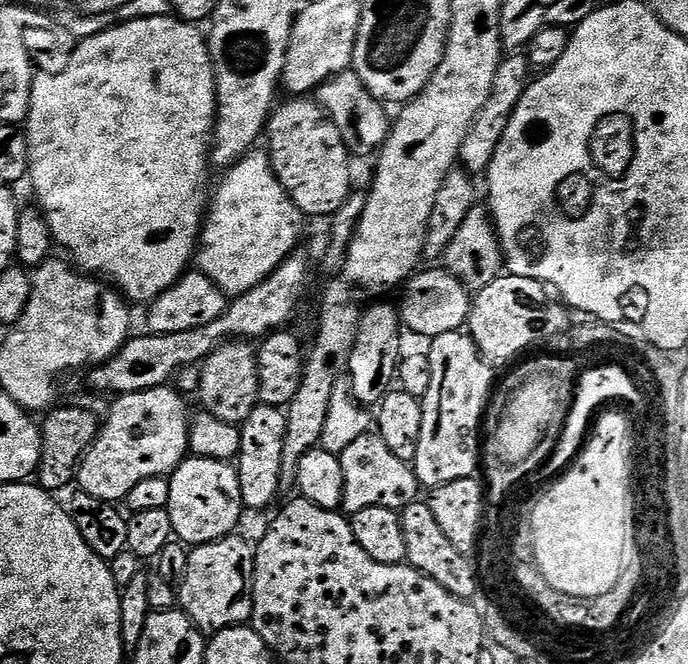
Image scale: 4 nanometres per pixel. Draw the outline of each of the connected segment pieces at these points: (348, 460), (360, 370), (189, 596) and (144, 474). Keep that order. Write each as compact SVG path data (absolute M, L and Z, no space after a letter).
M369 430L362 438L350 442L346 450L339 453L342 476L344 478L345 513L351 514L358 510L366 510L370 506L386 506L402 510L406 506L417 503L422 485L416 479L415 467L409 461L398 458L390 446L375 431Z
M380 300L365 309L360 318L351 361L348 363L348 380L352 394L360 404L377 405L391 389L402 358L400 332L402 333L402 321L399 309L394 304L390 305L386 300Z
M240 534L223 536L210 544L195 545L188 553L186 578L178 586L178 604L184 615L205 634L215 634L227 628L247 625L252 618L252 583L256 573L255 547L240 537Z
M175 387L151 388L134 394L116 396L108 417L103 417L100 433L88 448L88 452L80 461L78 473L79 491L90 494L99 500L109 502L127 501L130 490L138 486L138 482L146 482L146 478L159 476L171 477L178 465L189 455L188 426L190 423L189 402Z

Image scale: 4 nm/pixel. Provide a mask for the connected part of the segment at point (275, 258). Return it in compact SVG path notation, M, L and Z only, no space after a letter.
M267 151L247 152L223 176L220 189L217 192L215 189L210 200L194 264L202 275L213 280L229 297L235 298L254 290L254 286L258 286L281 262L297 251L296 243L300 240L300 231L304 228L306 216L298 210L298 206L290 199L282 182L276 177Z

